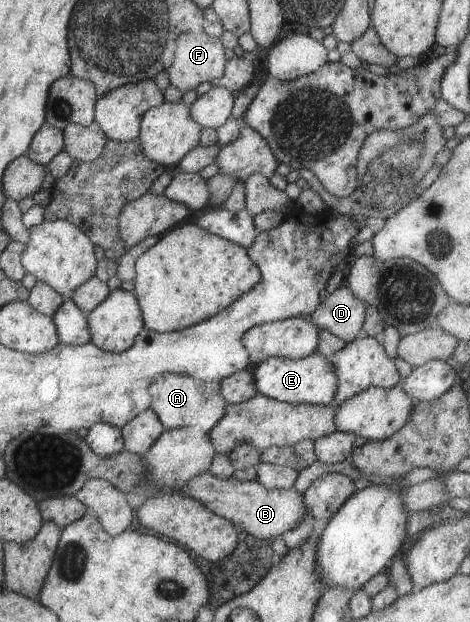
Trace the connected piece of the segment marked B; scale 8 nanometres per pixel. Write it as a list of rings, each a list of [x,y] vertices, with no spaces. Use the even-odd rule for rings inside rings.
[[[209,471],[201,472],[192,478],[189,478],[183,485],[180,485],[177,490],[172,489],[171,492],[180,492],[182,495],[193,498],[204,505],[208,510],[211,510],[219,517],[225,518],[233,522],[234,526],[238,527],[239,531],[246,534],[251,534],[256,538],[273,539],[286,531],[294,528],[301,521],[302,515],[307,510],[303,503],[301,494],[298,494],[294,487],[290,489],[269,489],[262,486],[258,481],[239,481],[232,475],[221,479],[216,475],[210,474]]]

